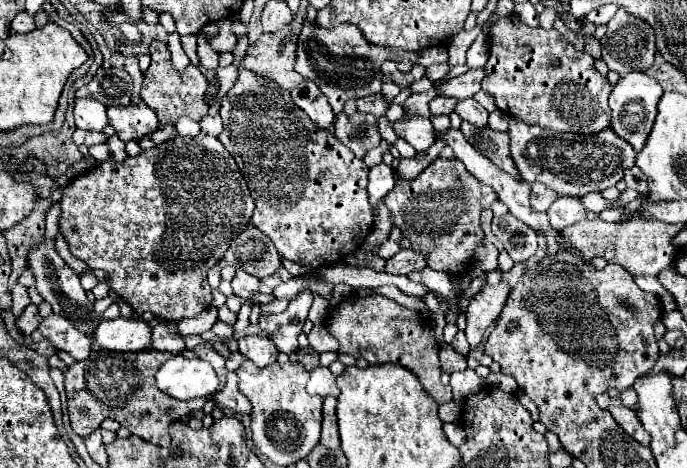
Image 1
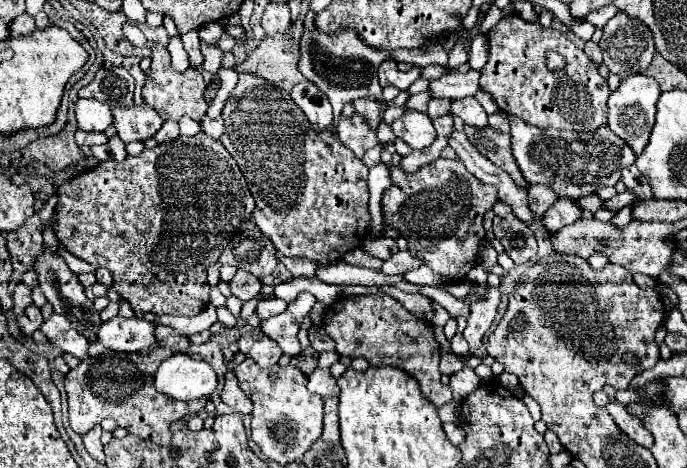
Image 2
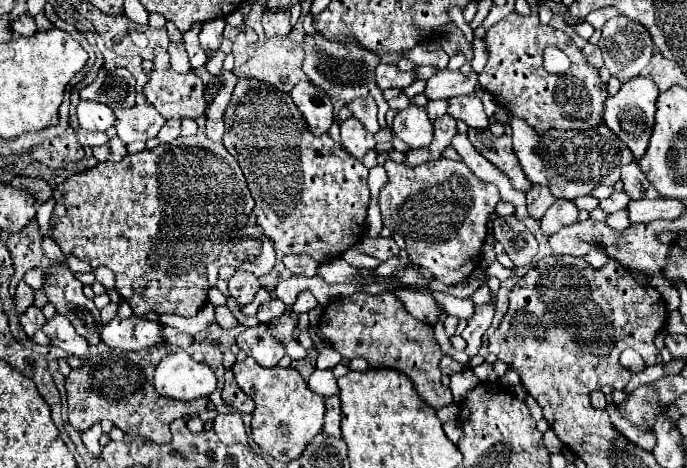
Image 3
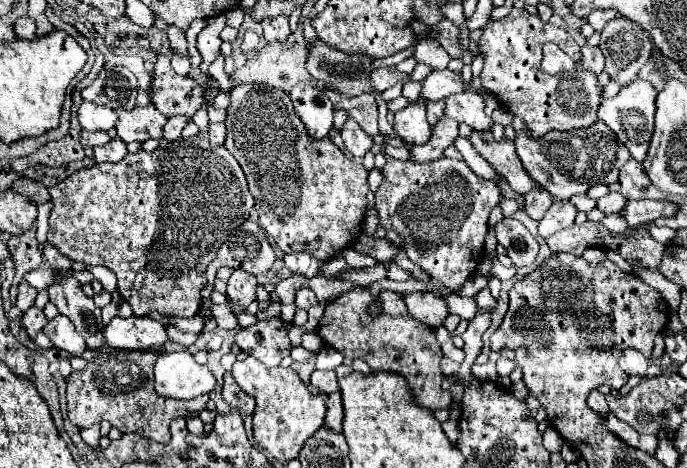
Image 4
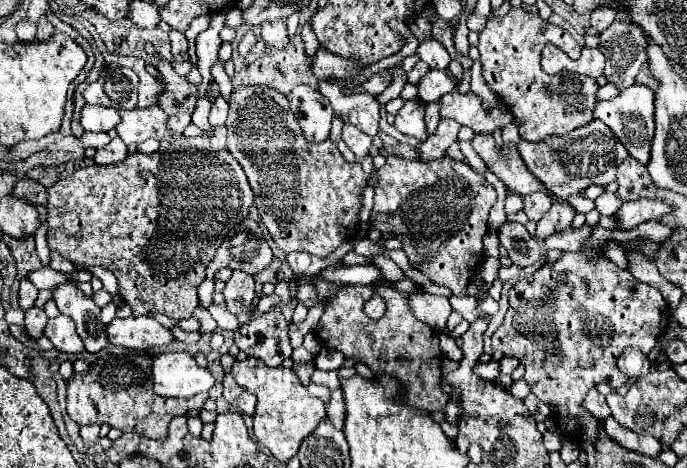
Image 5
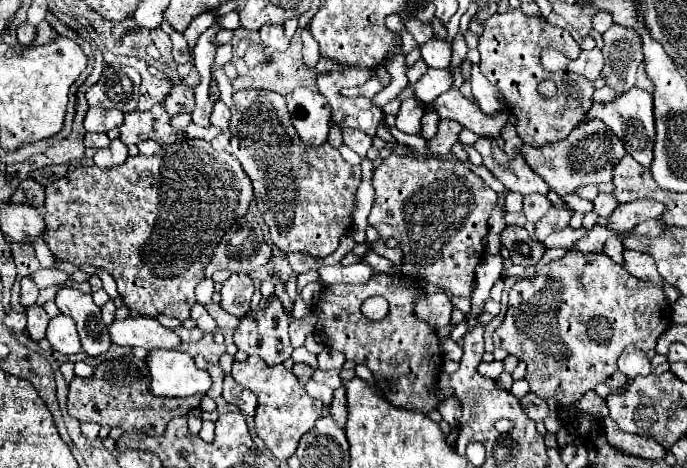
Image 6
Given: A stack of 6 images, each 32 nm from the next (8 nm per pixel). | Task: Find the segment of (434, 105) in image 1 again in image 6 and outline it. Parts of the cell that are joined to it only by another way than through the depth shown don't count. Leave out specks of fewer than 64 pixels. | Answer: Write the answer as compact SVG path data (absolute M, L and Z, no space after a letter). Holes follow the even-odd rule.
M426 112L420 124L420 138L432 140L436 136L436 130L438 130L438 116L434 112Z

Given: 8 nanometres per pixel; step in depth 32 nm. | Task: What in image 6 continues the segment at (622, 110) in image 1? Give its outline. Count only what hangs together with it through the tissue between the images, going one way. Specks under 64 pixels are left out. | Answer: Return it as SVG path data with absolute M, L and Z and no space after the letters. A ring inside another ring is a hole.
M632 88L632 92L624 92L624 96L614 98L612 102L606 104L592 104L592 112L588 112L586 122L600 118L622 142L626 152L640 162L642 166L650 166L652 158L654 158L654 140L656 140L656 132L654 132L654 112L652 112L652 94L642 90L642 88Z

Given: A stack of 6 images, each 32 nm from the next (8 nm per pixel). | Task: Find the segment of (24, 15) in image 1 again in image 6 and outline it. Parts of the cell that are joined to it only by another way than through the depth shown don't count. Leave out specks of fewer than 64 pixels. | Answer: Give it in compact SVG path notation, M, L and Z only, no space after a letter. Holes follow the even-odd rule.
M26 22L18 26L18 42L22 46L30 46L34 42L34 38L36 38L36 28L34 26L30 26Z

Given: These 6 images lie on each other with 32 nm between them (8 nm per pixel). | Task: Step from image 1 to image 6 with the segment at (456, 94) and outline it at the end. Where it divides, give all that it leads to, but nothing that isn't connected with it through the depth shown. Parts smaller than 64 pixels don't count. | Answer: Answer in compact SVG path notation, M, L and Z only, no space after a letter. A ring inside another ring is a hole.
M428 68L424 78L420 78L416 84L408 84L414 90L414 98L422 104L428 104L436 96L444 94L452 86L452 74L448 70Z

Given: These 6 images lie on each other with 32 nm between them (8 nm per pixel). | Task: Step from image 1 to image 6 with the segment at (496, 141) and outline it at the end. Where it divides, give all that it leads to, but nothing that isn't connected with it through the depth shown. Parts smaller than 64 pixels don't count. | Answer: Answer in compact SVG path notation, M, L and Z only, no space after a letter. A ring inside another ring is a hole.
M478 138L478 142L474 144L474 148L482 154L486 168L504 184L506 190L518 190L520 194L532 194L532 192L540 192L544 196L548 196L550 204L556 208L564 206L563 200L560 200L550 188L548 184L536 174L532 172L532 168L526 164L526 160L522 156L516 156L510 166L500 166L494 158L492 158L492 146L488 138Z

